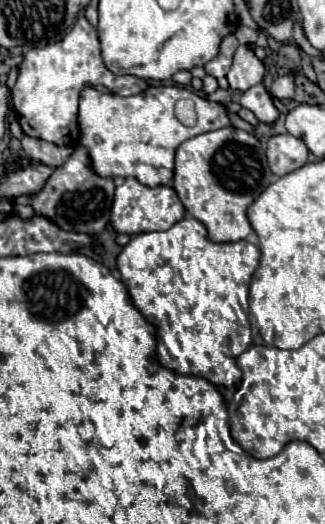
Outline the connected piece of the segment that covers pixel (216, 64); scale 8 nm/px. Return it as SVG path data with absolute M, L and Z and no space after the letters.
M233 34L225 36L223 42L221 42L221 48L219 48L219 54L207 62L205 66L205 72L215 76L217 82L219 82L219 88L229 88L229 82L227 82L227 72L231 68L231 62L233 62L233 54L235 54L235 48L239 46L237 38Z

